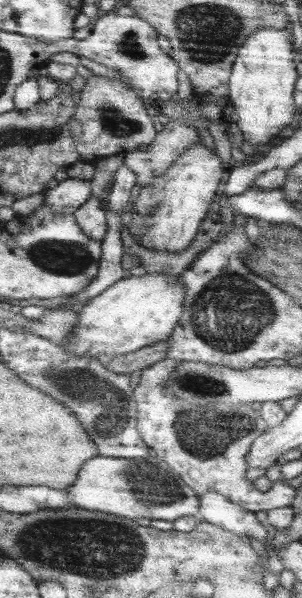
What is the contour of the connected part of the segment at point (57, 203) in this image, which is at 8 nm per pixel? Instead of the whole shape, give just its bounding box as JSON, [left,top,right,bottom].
[44,178,92,214]

